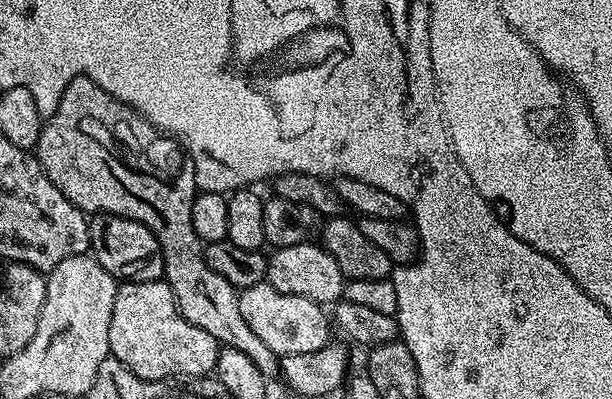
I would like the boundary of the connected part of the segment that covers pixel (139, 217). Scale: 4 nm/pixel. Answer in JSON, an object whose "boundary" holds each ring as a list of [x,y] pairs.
{"boundary":[[[76,76],[66,86],[62,98],[58,102],[58,110],[44,120],[44,128],[34,149],[34,155],[40,161],[42,170],[66,194],[74,206],[78,206],[85,214],[103,214],[106,216],[121,216],[130,218],[134,222],[142,222],[154,238],[158,238],[158,246],[162,250],[164,259],[163,279],[168,281],[173,293],[176,295],[176,304],[187,322],[193,323],[201,330],[217,340],[218,344],[242,350],[253,360],[254,366],[262,370],[265,378],[280,376],[280,361],[275,352],[266,346],[246,326],[242,319],[242,310],[238,307],[240,292],[222,274],[210,270],[206,266],[204,257],[204,241],[194,234],[194,198],[198,191],[196,175],[192,159],[182,147],[179,139],[165,134],[154,127],[145,116],[135,112],[128,104],[122,103],[118,98],[106,94],[102,86],[98,86],[88,76]]]}

